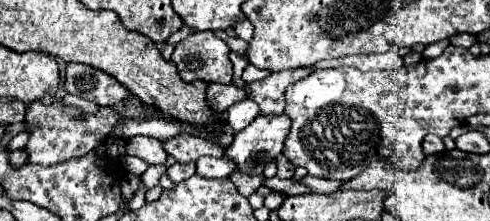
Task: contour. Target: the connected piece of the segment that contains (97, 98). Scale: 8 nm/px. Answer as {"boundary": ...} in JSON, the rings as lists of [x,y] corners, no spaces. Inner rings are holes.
{"boundary":[[[69,62],[65,70],[65,90],[69,94],[91,100],[99,106],[113,106],[129,98],[129,90],[113,76],[87,64]]]}

